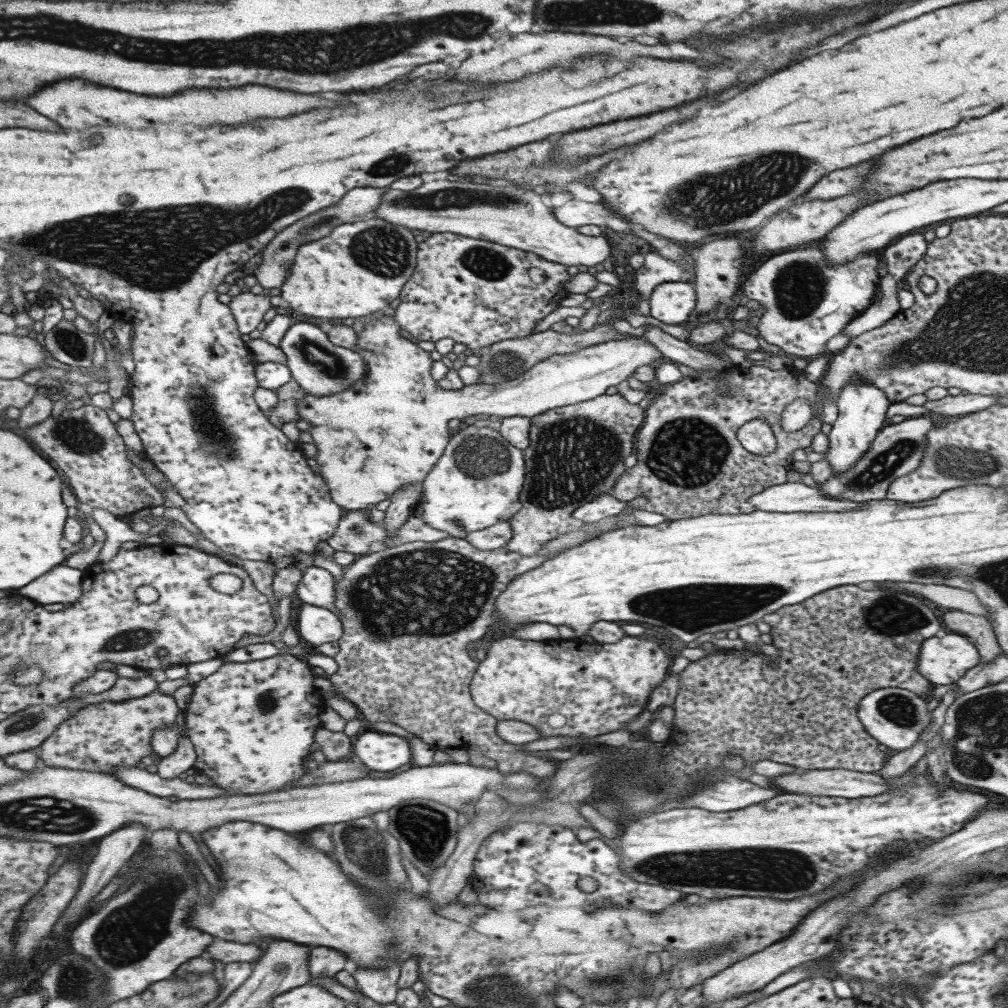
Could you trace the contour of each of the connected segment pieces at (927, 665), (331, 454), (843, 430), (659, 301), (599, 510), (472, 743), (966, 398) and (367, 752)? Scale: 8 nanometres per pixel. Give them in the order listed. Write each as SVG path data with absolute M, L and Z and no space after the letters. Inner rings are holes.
M950 632L940 640L934 636L922 642L921 650L917 672L934 686L955 683L980 660L976 646L960 633Z
M391 312L380 318L364 320L364 329L358 333L356 345L351 349L362 356L366 364L364 379L354 382L343 392L329 396L307 394L297 404L300 420L311 424L308 432L318 449L315 460L330 496L334 503L349 511L370 508L388 500L394 492L412 484L424 482L426 474L438 463L452 437L448 423L452 419L463 419L474 415L488 415L503 419L520 416L531 419L542 415L551 408L560 408L580 402L590 401L611 386L617 386L630 377L639 366L656 364L664 354L652 341L644 337L631 337L628 340L610 340L595 344L574 353L554 355L538 362L524 375L516 376L503 384L468 385L465 390L445 391L438 387L430 375L434 359L428 351L401 334L401 326Z
M856 380L856 383L849 383L841 390L841 396L837 401L839 408L838 420L834 422L832 430L828 434L830 448L824 454L811 452L807 455L807 461L811 464L827 461L830 464L832 474L844 474L870 449L870 444L878 432L884 428L886 414L890 408L890 400L881 389L869 384L870 380Z
M688 279L658 285L649 299L650 316L664 324L678 326L693 319L696 293L694 284Z
M602 493L589 503L580 505L573 512L573 518L586 524L594 524L602 519L620 515L627 509L627 503L619 501L610 493Z
M450 536L438 542L416 541L393 547L375 548L366 555L356 556L354 561L344 568L342 578L335 580L334 606L338 618L342 621L342 628L344 628L344 630L338 640L340 650L334 656L338 664L338 671L329 675L328 679L335 686L338 694L356 705L356 708L358 708L360 714L369 725L374 722L392 722L392 724L398 724L398 726L402 726L404 730L412 732L416 737L422 739L422 741L435 749L445 749L454 746L466 749L468 752L469 750L479 750L484 756L497 762L497 768L502 774L522 772L522 770L524 770L525 772L530 772L532 776L549 777L556 773L556 769L560 767L560 761L550 760L544 756L528 755L529 750L524 749L523 746L510 744L502 740L502 738L498 736L498 732L496 732L496 723L498 723L498 720L474 704L469 688L479 664L474 658L473 652L470 652L470 656L468 656L466 648L468 648L468 642L480 640L480 638L488 632L488 628L494 624L494 616L492 616L492 614L494 614L494 600L506 589L506 585L508 585L512 579L516 579L516 577L522 575L522 573L540 566L546 559L552 559L554 555L558 555L558 553L562 553L562 551L568 551L568 549L570 548L558 550L558 552L548 554L548 556L540 556L538 554L526 556L518 552L512 552L506 546L496 550L480 550L464 539Z
M964 392L959 396L946 396L936 401L928 401L924 406L936 414L953 417L965 416L970 414L970 412L978 412L982 408L992 406L997 400L998 398L992 398L992 396L981 396Z
M366 729L354 742L352 754L374 772L398 772L412 760L409 741L398 735Z

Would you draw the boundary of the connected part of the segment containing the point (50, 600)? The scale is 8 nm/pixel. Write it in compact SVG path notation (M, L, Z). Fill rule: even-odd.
M58 566L46 576L30 582L26 588L18 590L22 596L40 605L74 604L82 598L82 571L68 566Z

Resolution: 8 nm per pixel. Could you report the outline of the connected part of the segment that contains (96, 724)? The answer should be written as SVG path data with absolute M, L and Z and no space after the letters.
M158 687L154 692L132 700L87 704L61 722L56 731L42 742L39 762L49 767L99 773L114 771L122 765L134 767L141 758L154 752L154 730L175 724L179 712L174 697L160 692Z

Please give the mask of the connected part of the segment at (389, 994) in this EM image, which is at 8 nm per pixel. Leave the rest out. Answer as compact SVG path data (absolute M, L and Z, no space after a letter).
M398 964L384 968L384 970L358 968L354 978L358 980L364 997L370 998L382 1006L395 1003L399 989L398 979L400 978L400 966Z

